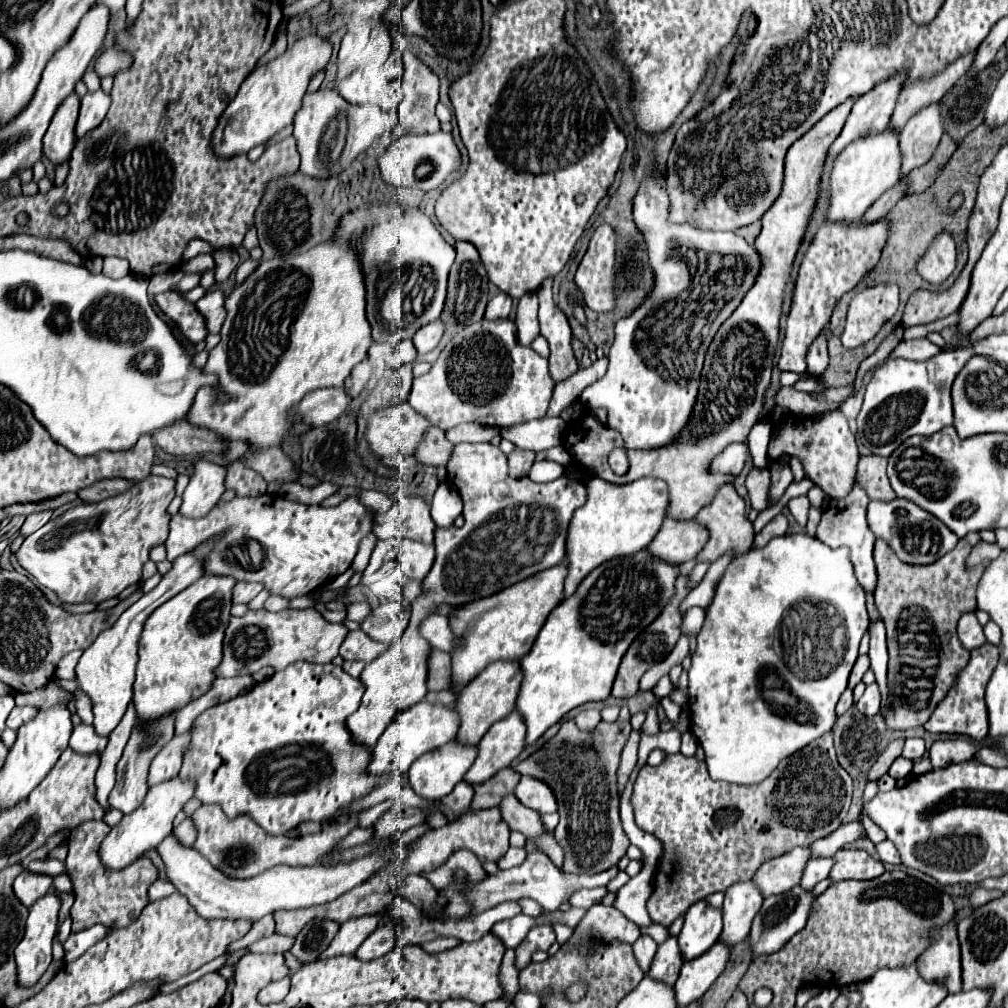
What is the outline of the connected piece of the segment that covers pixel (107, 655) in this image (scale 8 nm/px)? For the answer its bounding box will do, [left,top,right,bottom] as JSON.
[56,541,212,735]

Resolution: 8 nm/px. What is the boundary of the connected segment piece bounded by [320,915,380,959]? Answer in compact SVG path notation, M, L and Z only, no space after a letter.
M364 915L358 919L350 919L342 923L338 935L326 949L326 953L320 955L320 959L326 959L330 955L354 955L356 949L362 945L362 941L378 927L380 915Z

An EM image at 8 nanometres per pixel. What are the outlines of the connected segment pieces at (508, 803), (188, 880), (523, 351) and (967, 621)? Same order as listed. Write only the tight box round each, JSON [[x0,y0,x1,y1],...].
[[498,795,546,837],[156,833,410,921],[408,319,554,431],[958,611,986,651]]

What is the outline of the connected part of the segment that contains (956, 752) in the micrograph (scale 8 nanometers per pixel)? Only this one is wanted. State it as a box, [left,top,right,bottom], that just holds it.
[930,739,980,769]

